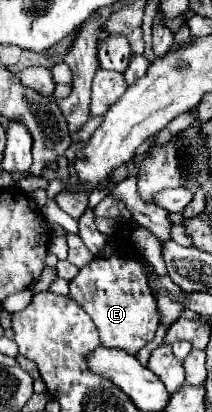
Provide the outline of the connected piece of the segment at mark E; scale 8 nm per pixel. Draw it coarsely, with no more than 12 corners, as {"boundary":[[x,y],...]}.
{"boundary":[[125,254],[93,258],[69,282],[101,344],[137,354],[159,312],[153,266]]}

